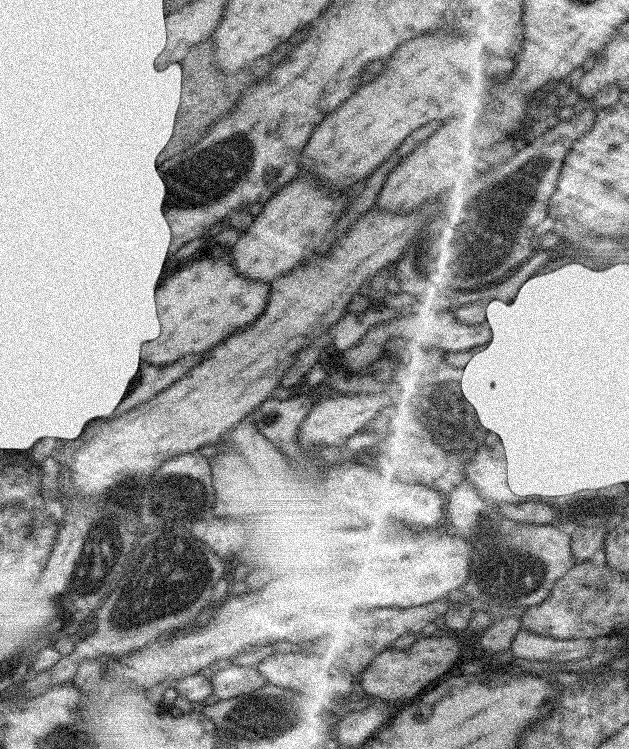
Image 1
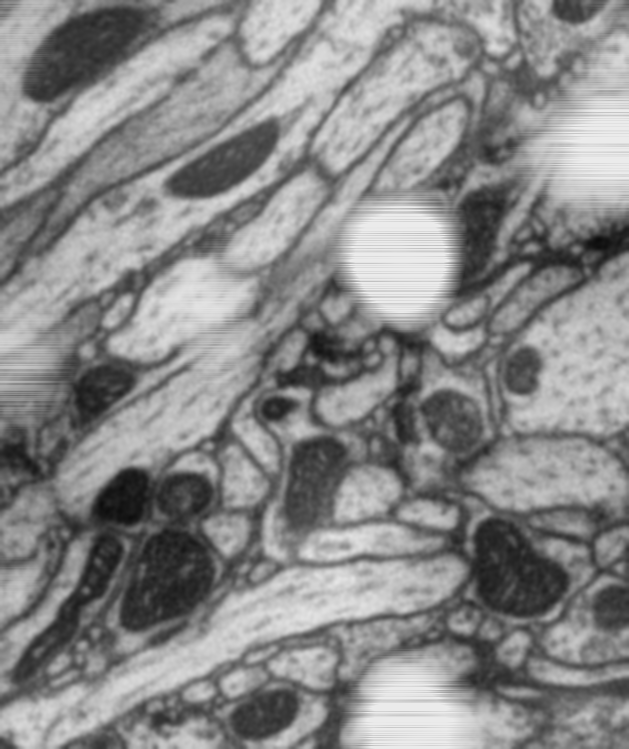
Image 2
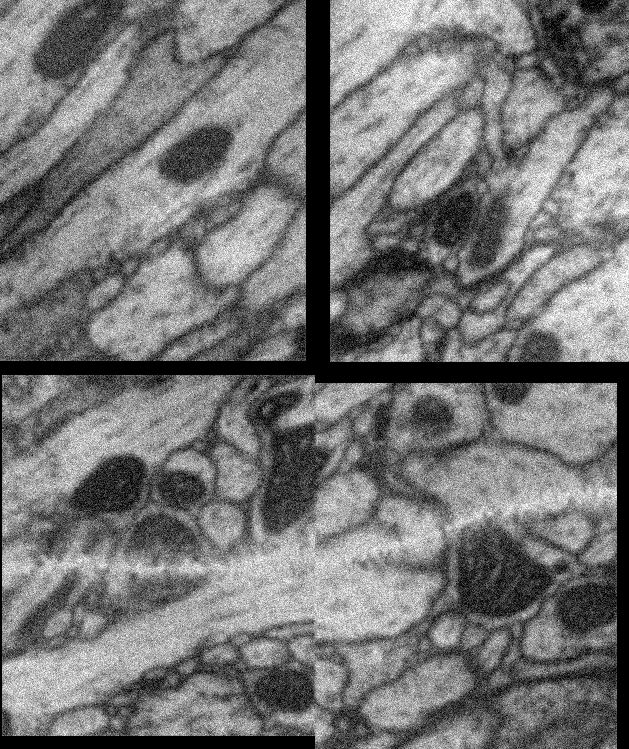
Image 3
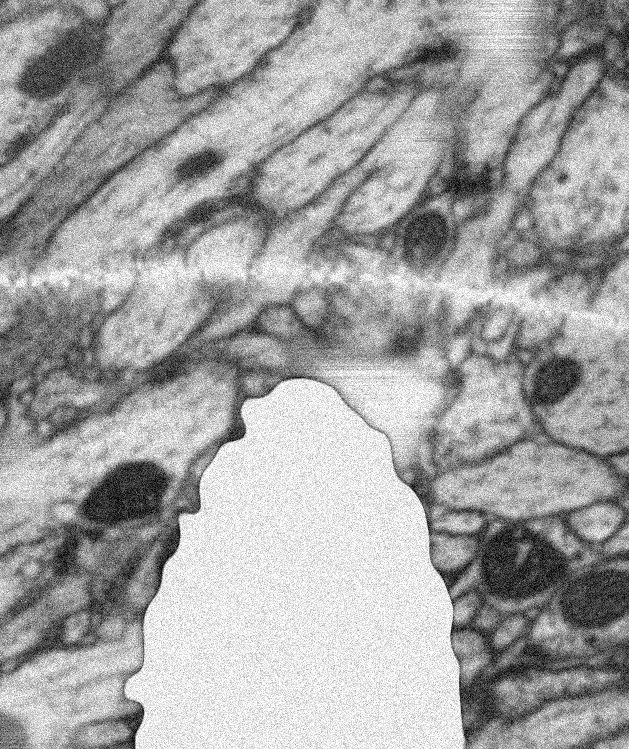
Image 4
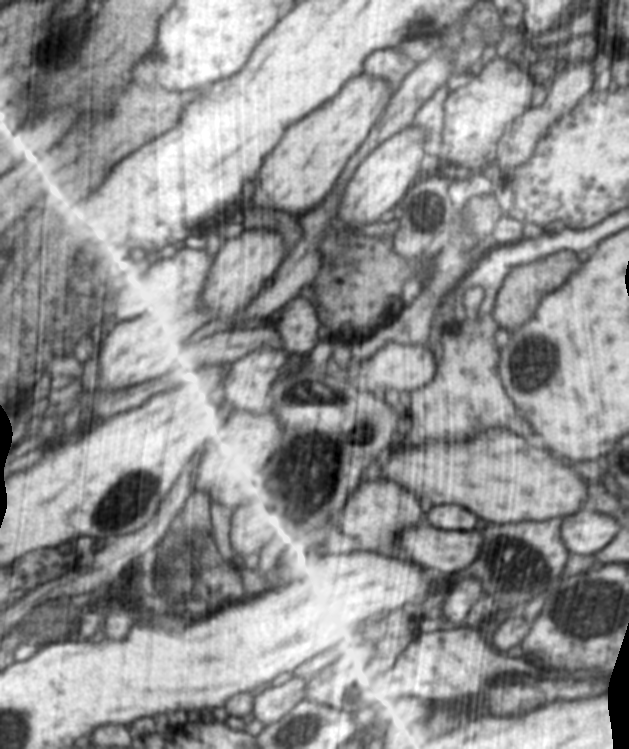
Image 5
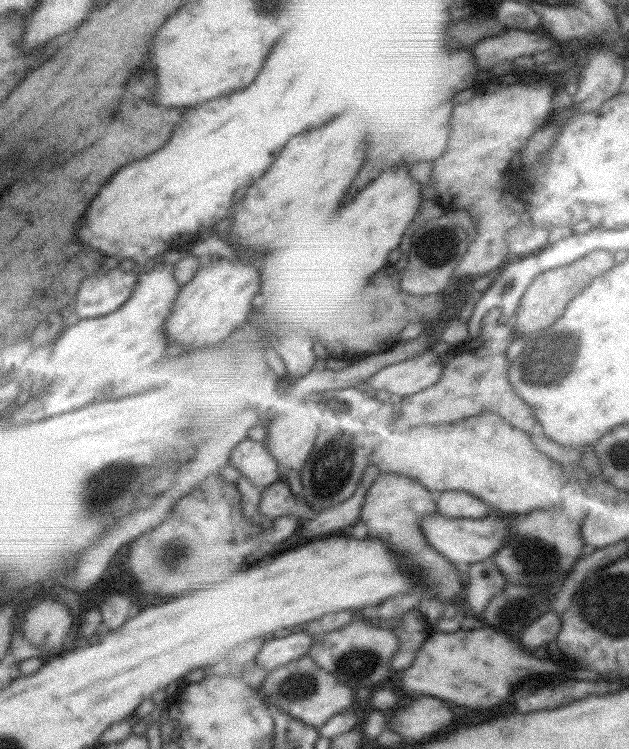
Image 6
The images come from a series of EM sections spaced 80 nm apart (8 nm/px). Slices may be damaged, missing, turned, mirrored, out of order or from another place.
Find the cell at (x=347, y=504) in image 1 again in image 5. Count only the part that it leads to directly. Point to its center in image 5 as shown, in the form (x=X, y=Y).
(x=383, y=507)

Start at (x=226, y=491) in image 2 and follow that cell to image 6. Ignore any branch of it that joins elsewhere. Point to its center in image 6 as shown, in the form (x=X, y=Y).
(x=290, y=441)

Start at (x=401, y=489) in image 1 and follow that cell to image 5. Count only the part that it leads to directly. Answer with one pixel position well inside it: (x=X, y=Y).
(x=450, y=518)

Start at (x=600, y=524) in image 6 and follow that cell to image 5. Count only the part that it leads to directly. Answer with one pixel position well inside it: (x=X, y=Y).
(x=585, y=534)

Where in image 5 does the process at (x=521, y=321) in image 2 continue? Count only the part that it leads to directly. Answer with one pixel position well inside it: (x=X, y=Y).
(x=526, y=286)

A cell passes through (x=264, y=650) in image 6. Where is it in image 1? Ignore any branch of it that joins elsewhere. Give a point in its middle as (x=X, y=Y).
(x=234, y=681)

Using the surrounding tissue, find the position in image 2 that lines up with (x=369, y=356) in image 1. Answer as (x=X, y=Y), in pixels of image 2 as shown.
(x=362, y=338)

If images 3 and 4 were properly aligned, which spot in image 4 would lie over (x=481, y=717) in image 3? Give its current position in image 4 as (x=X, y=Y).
(x=485, y=694)

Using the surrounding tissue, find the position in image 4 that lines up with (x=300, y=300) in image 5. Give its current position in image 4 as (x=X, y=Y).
(x=290, y=307)

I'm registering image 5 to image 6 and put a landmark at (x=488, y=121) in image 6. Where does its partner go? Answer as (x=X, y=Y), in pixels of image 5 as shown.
(x=478, y=106)

